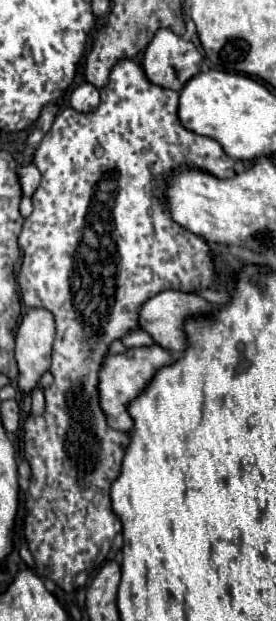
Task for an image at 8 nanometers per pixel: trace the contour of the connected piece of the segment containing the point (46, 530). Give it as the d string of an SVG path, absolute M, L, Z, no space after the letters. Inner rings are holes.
M119 60L113 70L111 70L111 78L109 84L101 90L101 104L93 110L93 112L75 112L73 108L65 108L61 110L55 120L51 130L43 136L33 164L39 168L41 172L41 186L33 196L33 212L29 218L25 218L23 228L19 232L19 250L23 252L23 264L19 270L19 290L21 290L21 298L25 302L27 308L45 308L53 314L55 318L55 342L53 342L53 360L51 360L51 374L55 378L55 382L45 390L45 400L47 400L47 410L41 416L29 416L23 424L25 430L25 458L31 466L31 458L41 458L41 468L45 470L39 476L31 474L31 484L29 484L29 492L27 492L27 508L29 514L25 518L25 538L29 544L29 552L35 558L35 566L37 566L37 574L41 578L49 578L53 580L59 588L63 588L65 592L71 592L75 588L75 578L79 574L91 574L99 562L103 564L111 542L115 538L117 532L121 532L121 522L117 520L117 516L111 512L111 498L109 498L109 490L113 480L119 476L121 472L121 462L125 456L125 448L129 446L129 436L125 432L113 430L109 428L103 410L99 408L99 394L97 394L97 374L101 368L101 362L107 356L107 348L113 340L119 340L123 334L127 334L129 330L137 328L137 316L141 306L153 298L155 294L163 292L165 288L189 288L189 290L199 290L199 288L207 288L213 282L213 262L209 258L209 246L203 242L203 238L199 238L197 234L191 234L189 230L181 228L179 224L173 222L173 218L169 216L167 210L167 200L165 200L165 174L169 174L171 170L175 170L181 164L193 164L201 170L207 170L213 176L219 178L231 178L233 172L233 158L229 158L223 152L223 146L207 136L199 136L191 130L185 130L177 118L177 106L179 106L179 94L167 88L159 88L155 84L151 84L145 74L143 68L133 62L133 60ZM65 458L73 458L73 468L69 472L63 472L63 462Z

